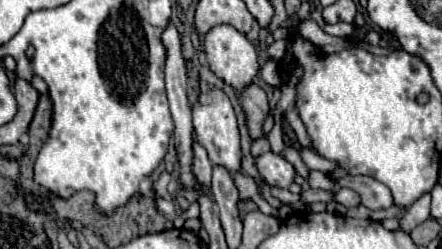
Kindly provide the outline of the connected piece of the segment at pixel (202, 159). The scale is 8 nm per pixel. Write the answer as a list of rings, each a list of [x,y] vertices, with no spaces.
[[[194,142],[194,174],[198,178],[198,182],[202,184],[202,188],[206,192],[210,192],[210,180],[212,180],[212,164],[210,158],[206,154],[206,150]]]

